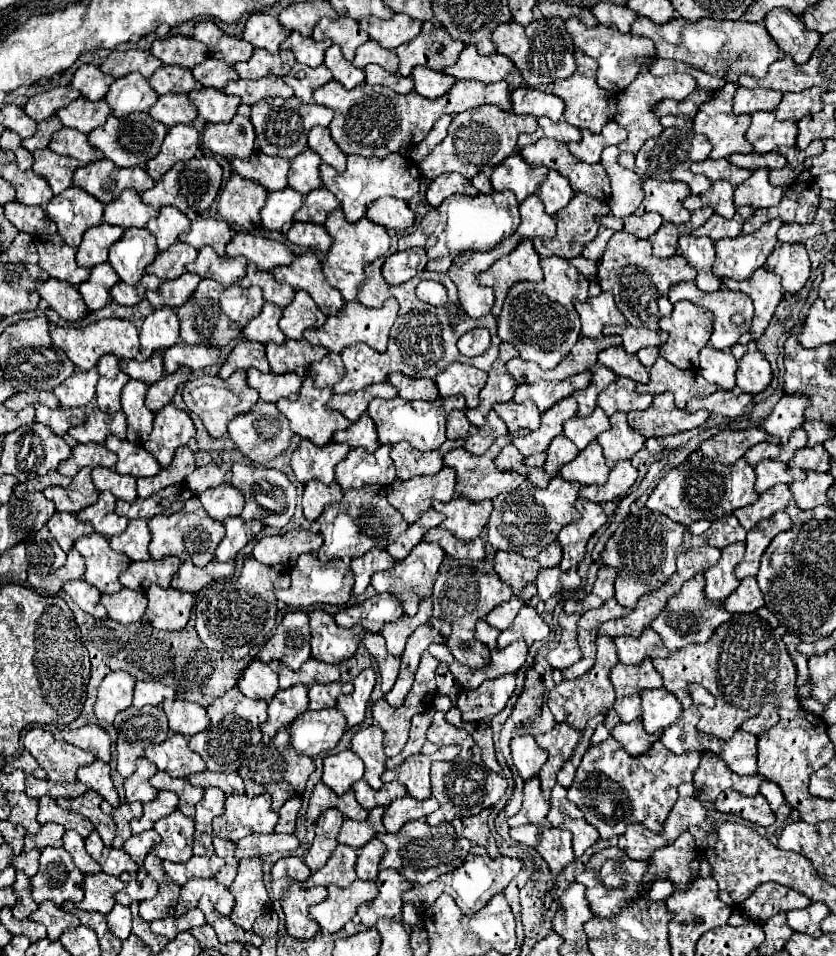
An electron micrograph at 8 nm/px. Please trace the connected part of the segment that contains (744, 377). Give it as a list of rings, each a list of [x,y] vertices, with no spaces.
[[[759,350],[757,352],[747,352],[739,360],[737,386],[741,388],[741,392],[759,394],[769,386],[771,378],[773,378],[771,376],[771,366]]]

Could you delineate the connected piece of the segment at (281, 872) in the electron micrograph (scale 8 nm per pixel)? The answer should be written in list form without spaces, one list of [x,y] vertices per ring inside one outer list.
[[[291,856],[291,858],[281,858],[281,860],[273,866],[271,876],[273,876],[275,880],[277,880],[277,878],[293,878],[293,880],[303,882],[303,880],[307,880],[307,878],[311,876],[311,872],[309,872],[307,864],[305,864],[301,858]]]

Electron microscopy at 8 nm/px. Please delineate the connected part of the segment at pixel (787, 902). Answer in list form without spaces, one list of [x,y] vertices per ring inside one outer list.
[[[765,882],[757,886],[757,890],[739,906],[751,920],[763,924],[767,918],[779,912],[789,912],[795,908],[805,908],[811,904],[807,896],[795,892],[787,886],[779,886],[775,882]]]

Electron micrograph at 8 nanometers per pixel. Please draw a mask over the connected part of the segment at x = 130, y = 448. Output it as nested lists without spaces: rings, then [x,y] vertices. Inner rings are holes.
[[[109,436],[105,444],[109,450],[113,450],[119,456],[115,466],[119,474],[141,478],[141,476],[157,476],[157,472],[161,470],[155,456],[151,456],[143,446],[131,444],[127,440],[119,440],[115,436]]]

